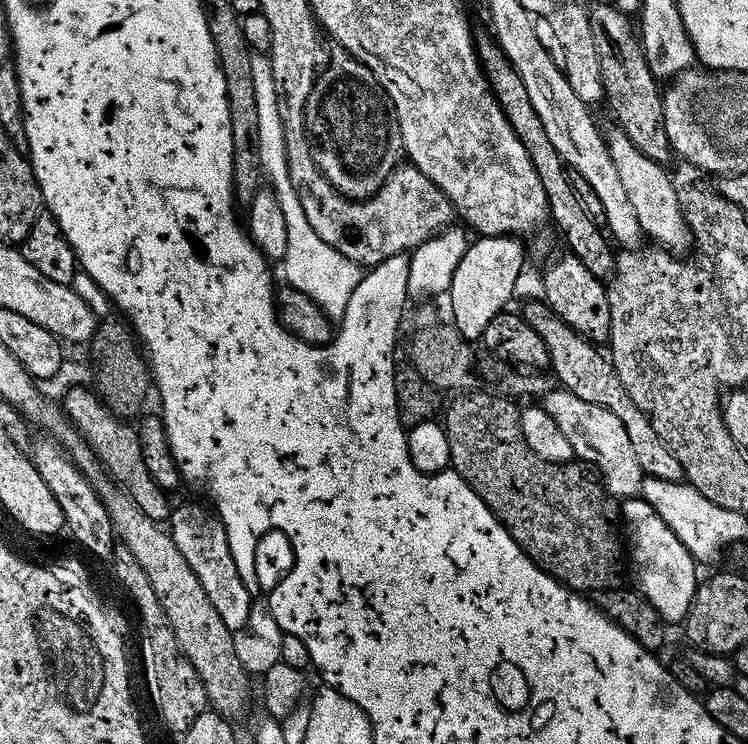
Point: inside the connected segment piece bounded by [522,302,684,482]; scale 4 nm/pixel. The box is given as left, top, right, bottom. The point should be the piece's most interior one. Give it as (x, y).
(582, 369)

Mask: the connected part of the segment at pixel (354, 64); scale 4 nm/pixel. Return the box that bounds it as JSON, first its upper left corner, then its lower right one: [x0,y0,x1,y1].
[304,46,405,200]

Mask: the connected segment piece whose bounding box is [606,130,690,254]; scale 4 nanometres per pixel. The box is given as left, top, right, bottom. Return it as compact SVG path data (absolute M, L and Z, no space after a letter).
M619 130L607 133L608 149L610 158L614 158L614 166L618 170L618 178L622 178L622 186L630 198L630 206L634 206L634 214L640 223L640 231L649 241L663 246L673 253L682 254L690 246L690 233L688 223L680 209L678 194L672 185L672 178L661 165L655 164L646 154L642 154L626 138L626 134Z

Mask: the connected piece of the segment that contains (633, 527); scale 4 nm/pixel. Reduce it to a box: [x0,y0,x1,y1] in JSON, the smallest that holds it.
[620,498,697,622]

